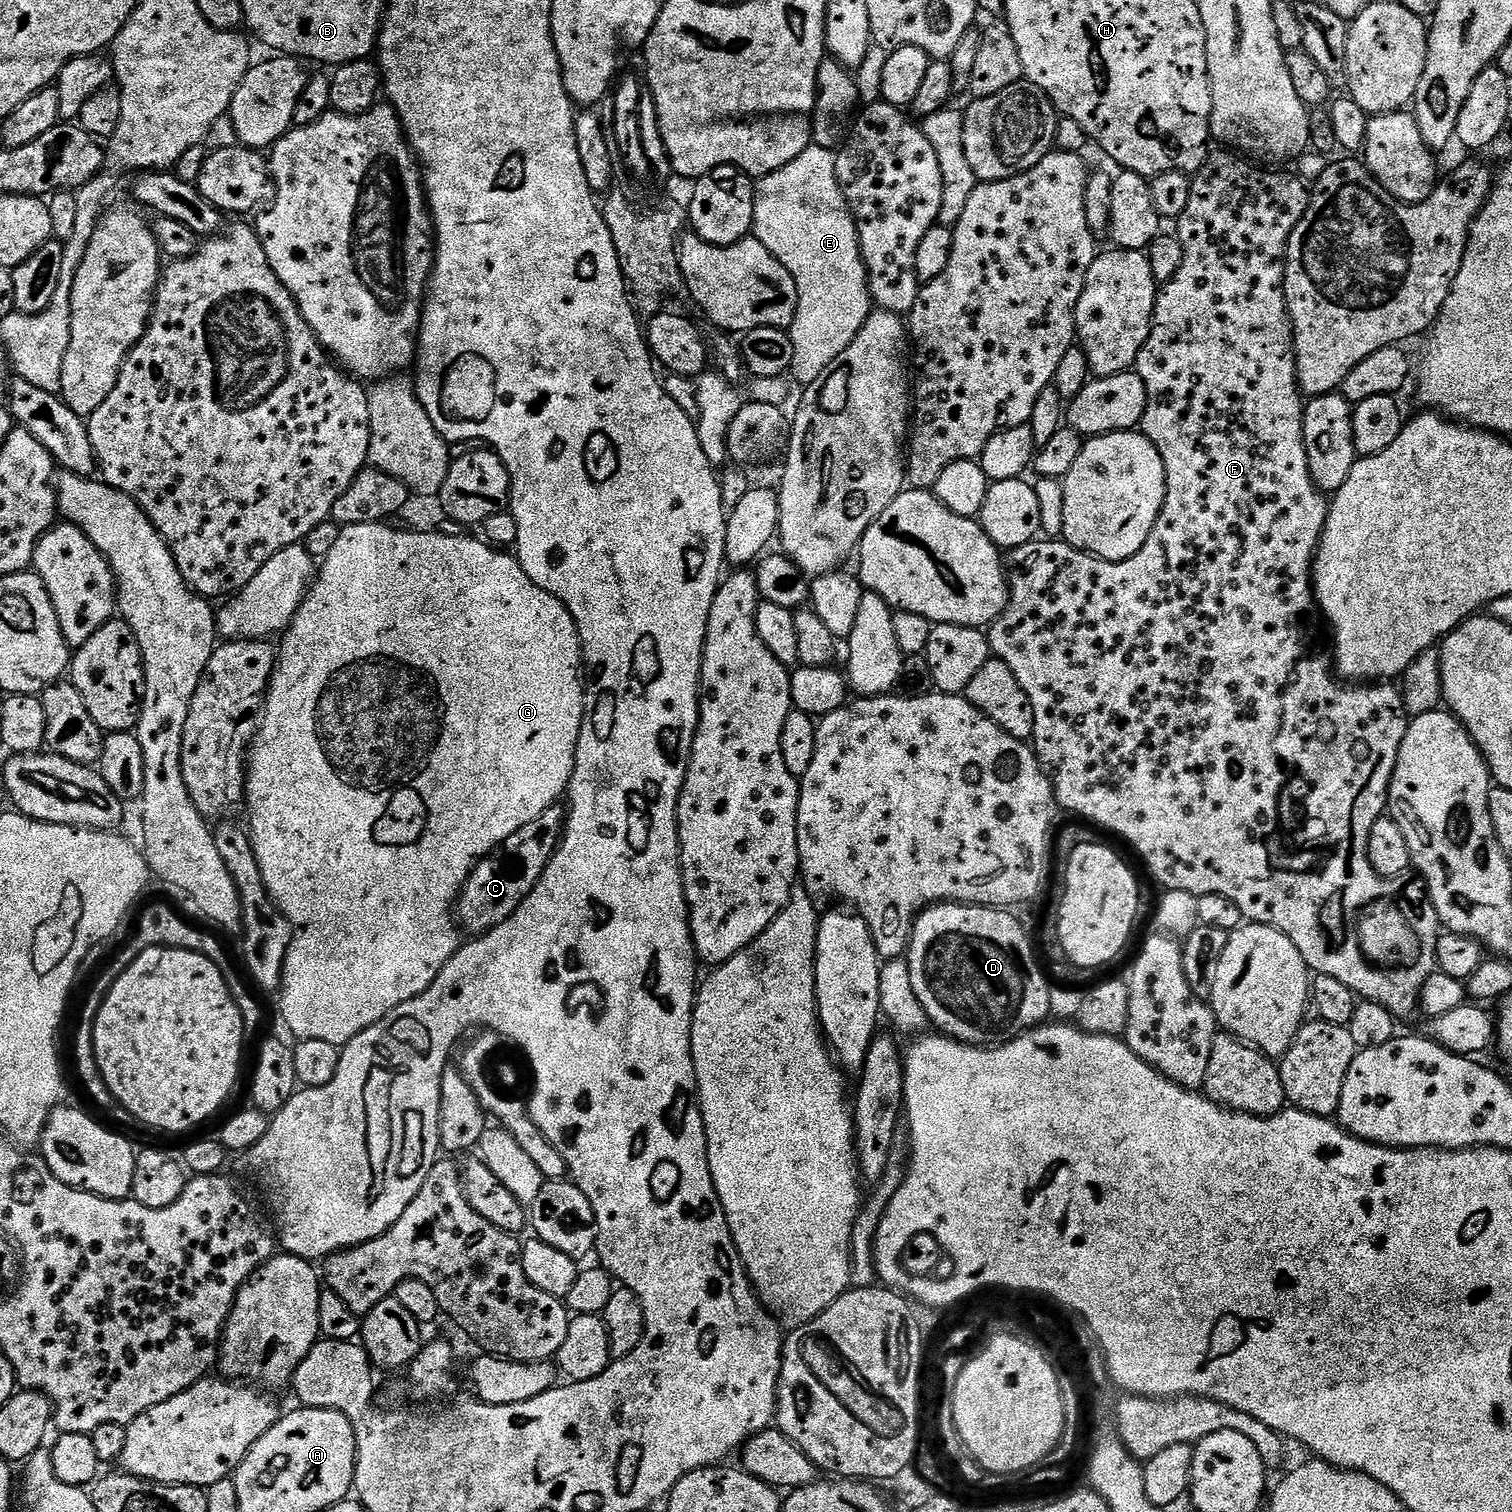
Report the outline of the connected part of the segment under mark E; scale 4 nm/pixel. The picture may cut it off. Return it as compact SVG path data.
M809 144L794 162L759 177L754 187L754 238L790 270L798 290L798 306L790 329L794 342L790 376L800 386L807 386L854 342L874 310L856 220L838 186L836 152L830 148Z

